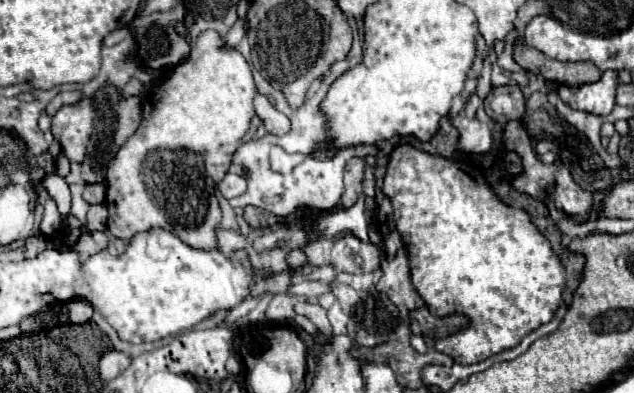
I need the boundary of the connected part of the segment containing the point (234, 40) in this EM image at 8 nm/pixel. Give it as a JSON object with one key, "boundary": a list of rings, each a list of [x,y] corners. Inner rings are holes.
{"boundary":[[[238,20],[238,22],[232,26],[232,30],[228,32],[228,36],[224,36],[226,48],[236,48],[236,46],[240,44],[240,40],[244,38],[244,34],[246,34],[246,22],[244,22],[244,20]]]}

